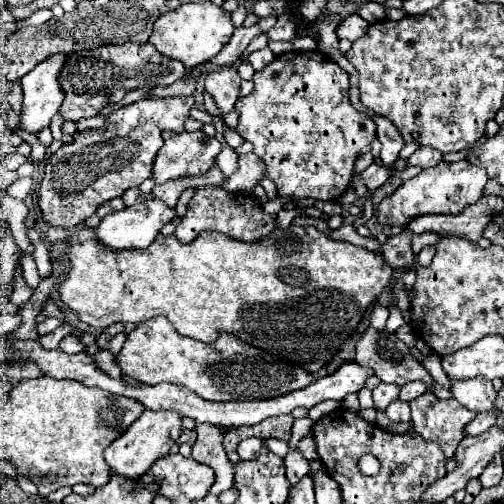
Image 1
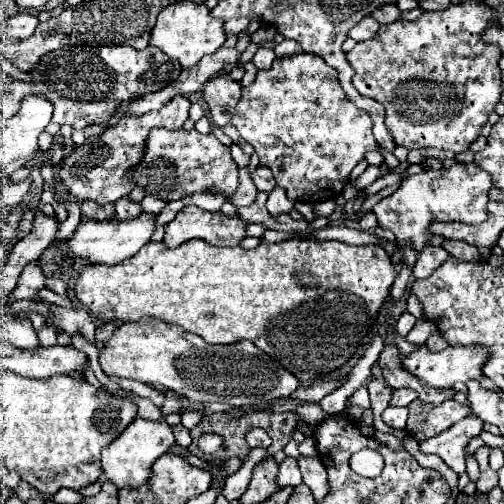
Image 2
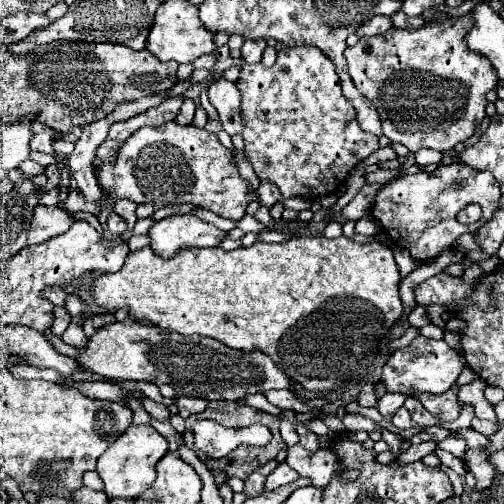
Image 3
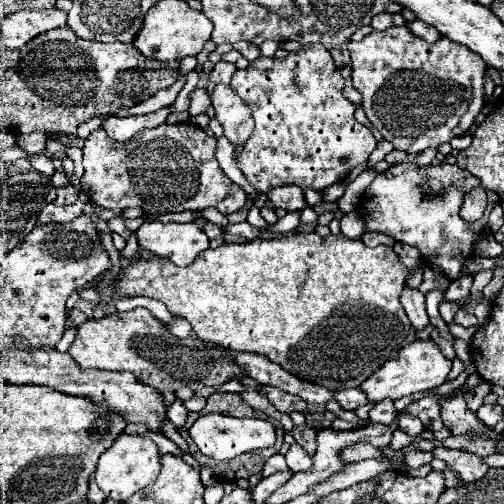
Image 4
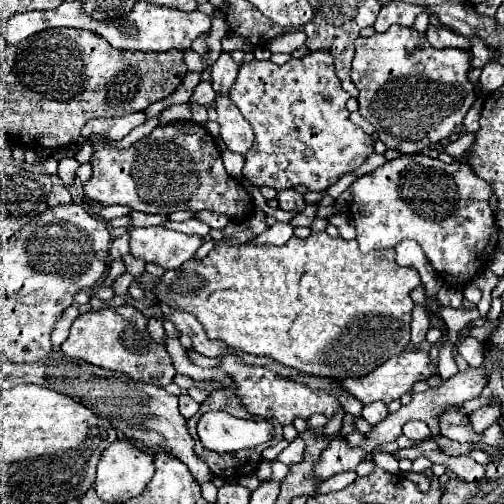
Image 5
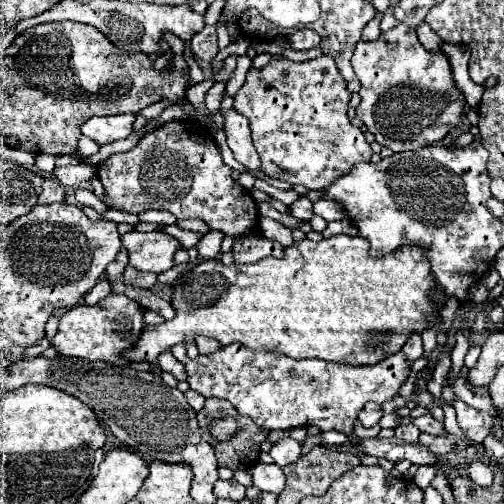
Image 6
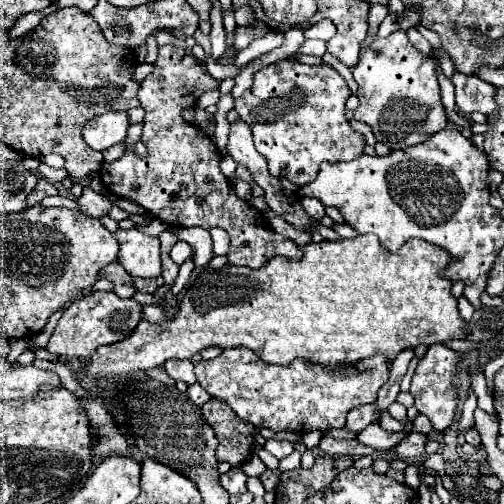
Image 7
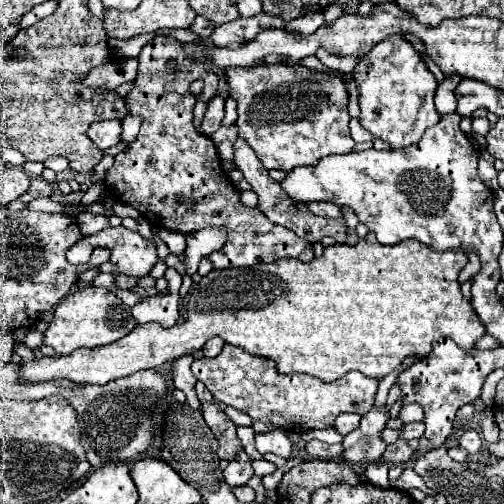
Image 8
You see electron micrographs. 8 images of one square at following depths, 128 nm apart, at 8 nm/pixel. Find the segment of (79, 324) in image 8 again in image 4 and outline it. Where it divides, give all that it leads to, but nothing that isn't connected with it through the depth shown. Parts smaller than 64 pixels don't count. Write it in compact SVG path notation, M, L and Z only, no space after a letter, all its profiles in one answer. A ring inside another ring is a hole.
M136 308L130 312L114 312L100 320L88 320L78 328L78 334L68 350L68 354L80 364L80 368L98 370L128 370L142 384L154 390L178 390L182 386L192 388L196 394L204 386L222 386L228 380L248 376L224 348L198 340L194 336L176 338L166 326L156 320L146 308Z

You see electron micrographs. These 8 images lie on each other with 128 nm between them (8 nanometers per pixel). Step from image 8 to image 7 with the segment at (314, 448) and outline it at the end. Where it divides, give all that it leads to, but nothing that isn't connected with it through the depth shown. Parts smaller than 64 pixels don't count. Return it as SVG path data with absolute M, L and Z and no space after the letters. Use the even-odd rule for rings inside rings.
M324 436L318 446L324 454L328 456L352 456L352 458L362 458L362 456L376 456L378 452L372 450L370 446L358 442L358 440L334 440L332 436Z

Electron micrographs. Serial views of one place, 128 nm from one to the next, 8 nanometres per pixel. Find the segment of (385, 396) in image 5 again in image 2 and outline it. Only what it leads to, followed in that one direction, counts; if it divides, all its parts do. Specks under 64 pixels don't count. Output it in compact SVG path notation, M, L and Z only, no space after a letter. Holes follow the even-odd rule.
M420 346L416 352L408 354L404 358L404 368L412 372L418 380L424 384L430 384L434 388L452 388L456 382L468 382L468 380L480 380L484 376L482 366L488 358L488 350L482 346L448 346L442 352L430 352L426 346Z

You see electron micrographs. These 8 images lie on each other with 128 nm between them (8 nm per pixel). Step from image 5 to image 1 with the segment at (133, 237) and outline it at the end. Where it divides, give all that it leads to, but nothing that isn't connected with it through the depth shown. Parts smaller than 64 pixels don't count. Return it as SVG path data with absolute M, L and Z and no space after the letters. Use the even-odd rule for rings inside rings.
M206 186L206 188L196 188L196 194L188 204L186 216L176 226L176 236L180 242L192 242L200 232L216 230L236 240L252 242L266 236L274 228L276 228L276 214L264 212L260 202L252 194L232 194L226 192L222 186Z

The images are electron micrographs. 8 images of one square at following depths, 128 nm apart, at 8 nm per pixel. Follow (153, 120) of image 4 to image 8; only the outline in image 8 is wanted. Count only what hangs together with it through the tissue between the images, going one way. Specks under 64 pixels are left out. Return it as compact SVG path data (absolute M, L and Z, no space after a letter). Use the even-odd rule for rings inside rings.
M104 120L104 122L96 122L88 128L88 138L100 148L100 150L108 150L112 146L116 146L120 142L120 134L122 134L122 124L120 120Z

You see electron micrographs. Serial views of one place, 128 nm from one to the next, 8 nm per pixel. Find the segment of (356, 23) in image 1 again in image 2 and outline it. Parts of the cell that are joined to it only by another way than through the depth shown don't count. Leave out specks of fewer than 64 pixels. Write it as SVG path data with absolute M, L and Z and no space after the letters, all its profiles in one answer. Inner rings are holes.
M366 16L364 20L360 20L356 26L352 26L352 30L348 30L348 38L360 42L360 40L368 40L378 32L380 24L376 20L372 20L372 16Z

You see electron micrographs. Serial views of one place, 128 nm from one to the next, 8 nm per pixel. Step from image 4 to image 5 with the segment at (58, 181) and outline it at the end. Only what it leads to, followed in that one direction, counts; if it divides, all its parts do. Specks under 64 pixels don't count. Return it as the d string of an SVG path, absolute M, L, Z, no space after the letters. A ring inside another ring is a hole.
M62 158L58 161L57 176L63 180L68 189L74 186L75 171L80 165L75 158Z

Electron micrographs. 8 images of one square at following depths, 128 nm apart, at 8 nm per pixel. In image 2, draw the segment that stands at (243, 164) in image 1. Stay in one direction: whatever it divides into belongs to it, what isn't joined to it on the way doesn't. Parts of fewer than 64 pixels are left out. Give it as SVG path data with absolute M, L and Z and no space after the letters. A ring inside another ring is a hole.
M258 166L250 176L252 176L254 186L256 186L258 190L262 190L262 192L270 192L270 190L276 186L276 182L274 182L274 178L272 178L272 172L270 172L266 166ZM192 194L192 204L206 208L206 210L220 210L222 204L228 202L228 198L224 198L224 194ZM186 196L186 198L180 198L180 200L176 200L176 202L168 202L168 204L166 204L166 208L158 214L156 224L158 224L158 226L168 224L170 220L174 220L174 216L178 214L178 210L180 210L180 208L184 208L184 206L188 206L188 204L190 204L188 196Z

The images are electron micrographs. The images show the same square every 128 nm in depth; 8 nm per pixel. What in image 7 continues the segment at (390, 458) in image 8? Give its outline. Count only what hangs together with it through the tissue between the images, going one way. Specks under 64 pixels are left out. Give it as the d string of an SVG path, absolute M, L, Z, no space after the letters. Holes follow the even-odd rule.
M412 432L412 434L408 436L408 440L404 440L404 442L400 442L398 446L392 448L392 454L398 456L398 458L404 458L404 460L416 460L416 458L422 458L428 440L430 440L428 436L418 434L418 432Z

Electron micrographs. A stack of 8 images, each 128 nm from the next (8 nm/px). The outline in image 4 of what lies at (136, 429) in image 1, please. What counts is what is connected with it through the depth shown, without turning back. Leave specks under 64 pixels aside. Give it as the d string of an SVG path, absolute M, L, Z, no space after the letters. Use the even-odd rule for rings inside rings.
M122 432L116 444L112 444L112 448L108 448L104 456L100 456L98 468L96 468L96 482L108 498L128 500L138 490L150 486L158 478L158 474L160 474L158 446L146 436L130 436Z

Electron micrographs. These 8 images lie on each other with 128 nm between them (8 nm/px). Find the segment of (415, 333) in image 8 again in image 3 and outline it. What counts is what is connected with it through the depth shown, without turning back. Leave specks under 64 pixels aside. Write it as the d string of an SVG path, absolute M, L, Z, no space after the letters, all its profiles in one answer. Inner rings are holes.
M298 236L292 238L288 242L282 244L266 244L266 242L256 242L250 248L238 248L232 252L226 252L222 248L182 248L174 258L162 260L160 256L154 254L154 250L150 246L144 246L136 252L130 252L124 266L118 272L112 274L102 274L92 282L92 296L94 302L104 308L106 312L114 314L118 308L128 308L128 314L134 320L150 320L152 324L164 328L164 330L172 330L178 334L200 334L200 336L208 336L214 338L230 348L238 348L238 350L252 350L252 348L260 348L264 354L268 354L274 364L290 378L296 380L302 388L306 390L320 390L320 392L330 392L330 388L336 386L344 386L344 384L360 384L364 386L362 380L368 380L374 370L382 368L384 360L390 356L390 350L386 348L386 340L384 340L384 332L390 330L398 318L402 316L402 302L398 296L398 282L400 282L400 272L398 266L394 262L392 250L380 242L370 242L370 244L356 244L354 240L340 236L340 238L326 238L326 236Z

